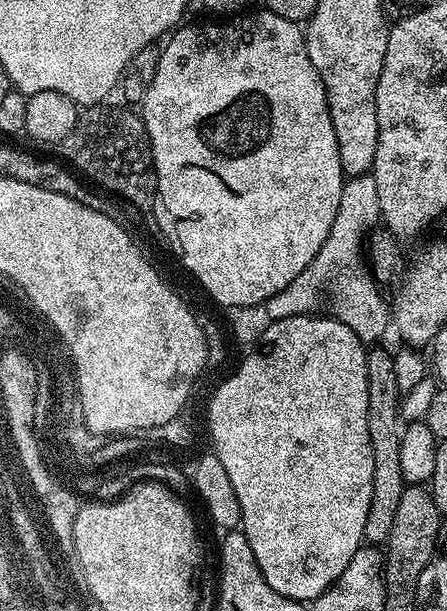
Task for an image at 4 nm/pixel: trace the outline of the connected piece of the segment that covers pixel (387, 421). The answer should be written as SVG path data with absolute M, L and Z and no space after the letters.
M381 345L374 346L367 354L367 403L369 405L367 433L371 433L371 453L375 457L375 481L371 485L371 509L367 509L367 525L365 526L365 543L369 545L381 545L388 540L389 534L391 533L391 525L395 525L395 513L399 510L399 501L403 498L403 493L407 486L403 477L403 465L399 461L399 445L401 444L401 432L403 430L403 423L399 416L401 413L401 397L403 392L399 386L399 382L395 379L395 361L393 358L394 352L392 350L384 351Z

